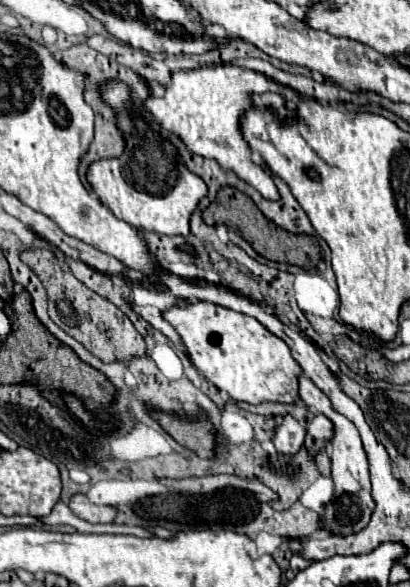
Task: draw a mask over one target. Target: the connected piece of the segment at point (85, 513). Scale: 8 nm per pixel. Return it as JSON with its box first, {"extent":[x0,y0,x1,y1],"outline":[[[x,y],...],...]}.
{"extent":[68,495,116,523],"outline":[[[72,495],[68,507],[72,509],[72,513],[88,523],[112,523],[116,517],[116,509],[114,507],[106,507],[106,505],[94,505],[90,503],[90,499],[86,495]]]}

